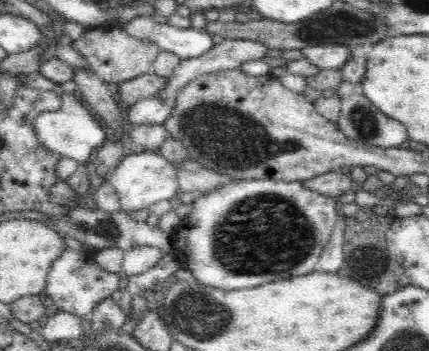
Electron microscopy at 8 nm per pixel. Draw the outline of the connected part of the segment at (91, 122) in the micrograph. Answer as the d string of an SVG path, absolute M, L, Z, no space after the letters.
M38 71L32 72L32 74L16 74L16 80L19 85L52 91L61 98L62 106L57 111L44 111L34 118L32 128L36 133L38 143L58 158L70 158L76 160L78 164L89 162L97 148L100 148L107 140L104 129L89 107L84 107L80 100L76 100L74 93L64 93L59 84L48 80Z

